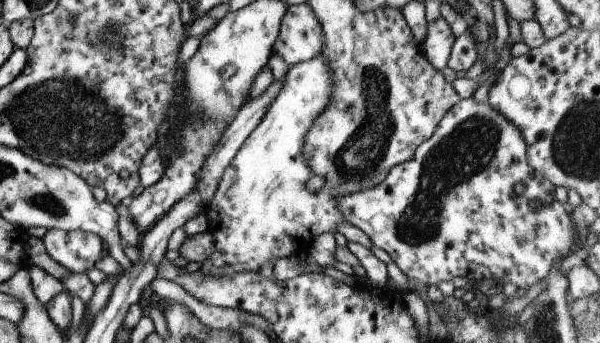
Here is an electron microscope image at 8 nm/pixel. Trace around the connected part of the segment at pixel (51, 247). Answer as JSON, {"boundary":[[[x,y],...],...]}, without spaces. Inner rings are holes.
{"boundary":[[[46,229],[40,239],[46,253],[71,274],[85,274],[104,249],[98,235],[80,230]]]}

